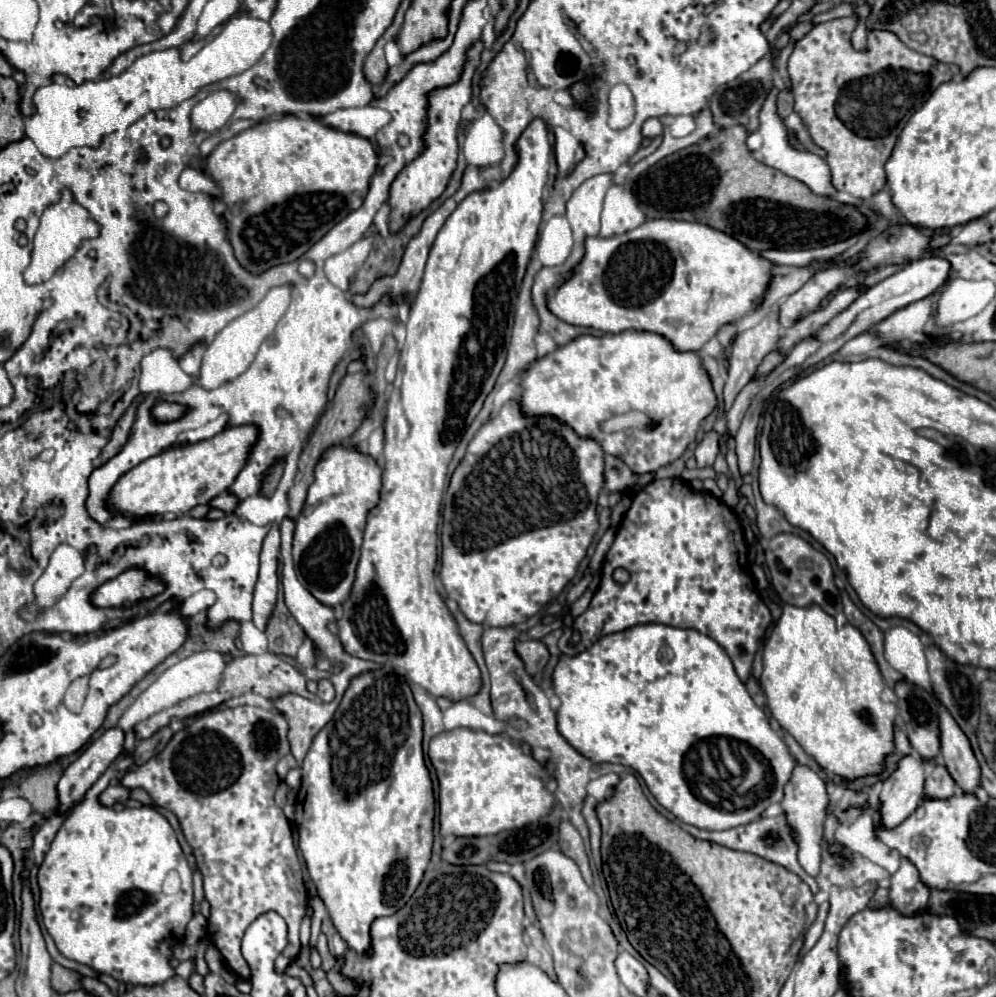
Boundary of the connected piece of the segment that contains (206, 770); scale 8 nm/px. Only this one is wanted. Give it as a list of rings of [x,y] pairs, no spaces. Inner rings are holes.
[[[258,706],[222,708],[222,710],[204,712],[202,716],[194,718],[186,728],[182,728],[180,732],[176,732],[176,734],[172,736],[172,740],[166,744],[166,748],[164,748],[158,756],[150,758],[146,764],[138,766],[136,770],[126,772],[124,778],[120,780],[120,784],[122,784],[124,788],[144,788],[144,790],[150,794],[150,798],[152,798],[154,804],[158,804],[158,806],[170,810],[170,812],[176,814],[176,818],[180,820],[182,832],[184,832],[184,836],[186,836],[186,842],[192,846],[194,856],[196,856],[196,862],[198,862],[198,868],[200,868],[200,872],[202,872],[202,876],[204,876],[204,896],[206,896],[206,900],[210,902],[210,908],[212,908],[212,914],[210,914],[210,918],[208,918],[208,928],[206,928],[208,938],[214,942],[214,946],[216,946],[216,948],[220,950],[220,954],[224,956],[224,964],[226,964],[228,968],[232,968],[238,978],[246,978],[246,980],[248,980],[248,976],[250,976],[250,968],[248,968],[246,960],[244,960],[242,954],[240,954],[240,940],[242,940],[242,936],[244,936],[244,930],[252,924],[254,918],[258,918],[258,914],[264,914],[264,912],[274,910],[274,912],[278,912],[278,914],[286,920],[286,924],[290,926],[288,946],[284,948],[284,954],[280,954],[278,960],[276,960],[278,972],[284,972],[286,966],[288,966],[290,962],[294,962],[296,956],[298,956],[298,952],[300,952],[298,932],[300,932],[300,922],[302,922],[302,918],[304,918],[304,914],[306,914],[306,902],[308,902],[308,898],[306,898],[306,888],[304,888],[304,880],[302,880],[302,872],[300,872],[300,860],[298,860],[298,854],[296,854],[296,848],[294,848],[294,840],[292,840],[292,834],[290,834],[292,830],[290,830],[288,818],[284,816],[282,808],[278,808],[278,806],[274,804],[274,792],[276,792],[276,786],[278,786],[278,782],[280,782],[280,778],[278,778],[274,766],[276,766],[276,762],[278,762],[282,756],[286,756],[288,752],[290,752],[290,748],[288,748],[288,740],[286,740],[286,718],[284,718],[282,714],[274,714],[274,712],[264,710],[264,708],[258,708]]]

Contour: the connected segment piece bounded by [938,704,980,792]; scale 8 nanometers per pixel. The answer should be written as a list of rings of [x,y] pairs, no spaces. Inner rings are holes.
[[[938,704],[940,720],[940,752],[948,772],[962,786],[964,792],[972,792],[980,784],[980,768],[966,740],[966,734],[958,728],[944,704]]]

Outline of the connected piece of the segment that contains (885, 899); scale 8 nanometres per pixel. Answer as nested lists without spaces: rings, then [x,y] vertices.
[[[878,888],[878,892],[870,900],[870,908],[886,908],[890,906],[890,894],[886,888]]]

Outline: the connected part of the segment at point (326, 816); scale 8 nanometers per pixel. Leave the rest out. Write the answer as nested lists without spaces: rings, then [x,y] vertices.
[[[384,666],[380,670],[356,676],[350,682],[334,718],[330,720],[330,724],[326,724],[326,728],[322,728],[322,732],[318,732],[308,756],[304,758],[302,788],[300,788],[298,798],[296,798],[296,826],[300,830],[298,848],[302,850],[308,874],[318,888],[318,896],[322,898],[322,902],[328,908],[330,920],[332,920],[336,932],[342,936],[346,946],[350,950],[354,950],[356,954],[366,956],[372,952],[372,938],[370,938],[372,922],[376,918],[396,914],[410,900],[410,896],[416,892],[416,888],[420,886],[422,876],[424,876],[428,862],[430,862],[430,852],[432,852],[432,838],[434,838],[432,818],[434,818],[434,794],[432,794],[432,780],[430,780],[428,768],[424,764],[424,754],[422,754],[422,714],[420,714],[420,710],[412,698],[412,692],[406,684],[406,678],[398,676],[390,666]]]

